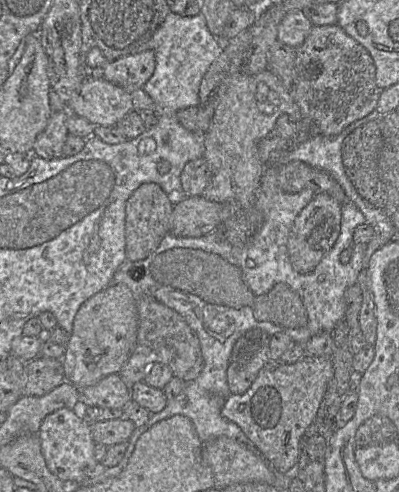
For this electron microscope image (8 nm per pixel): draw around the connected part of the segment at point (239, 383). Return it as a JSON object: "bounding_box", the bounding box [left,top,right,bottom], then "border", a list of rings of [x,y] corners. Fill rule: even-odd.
{"bounding_box":[227,328,271,394],"border":[[[259,328],[246,331],[235,342],[227,366],[231,394],[245,393],[263,366],[270,361],[271,336]]]}

